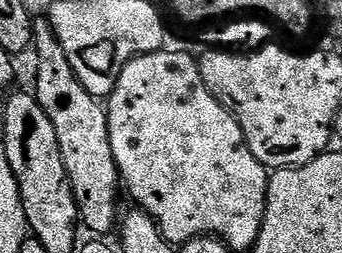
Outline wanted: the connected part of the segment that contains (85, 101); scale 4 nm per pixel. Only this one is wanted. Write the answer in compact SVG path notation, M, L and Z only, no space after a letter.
M37 19L33 22L33 39L35 50L37 49L37 89L35 96L38 103L47 111L47 119L55 127L55 135L59 139L59 151L63 155L63 167L67 167L67 175L71 183L71 191L75 195L77 204L77 216L80 224L90 229L93 235L109 235L118 228L119 212L117 213L117 185L122 184L121 172L117 170L115 155L111 151L111 139L109 138L109 115L106 106L98 98L92 97L79 83L75 71L71 67L71 59L63 51L55 31L49 25L48 20Z

